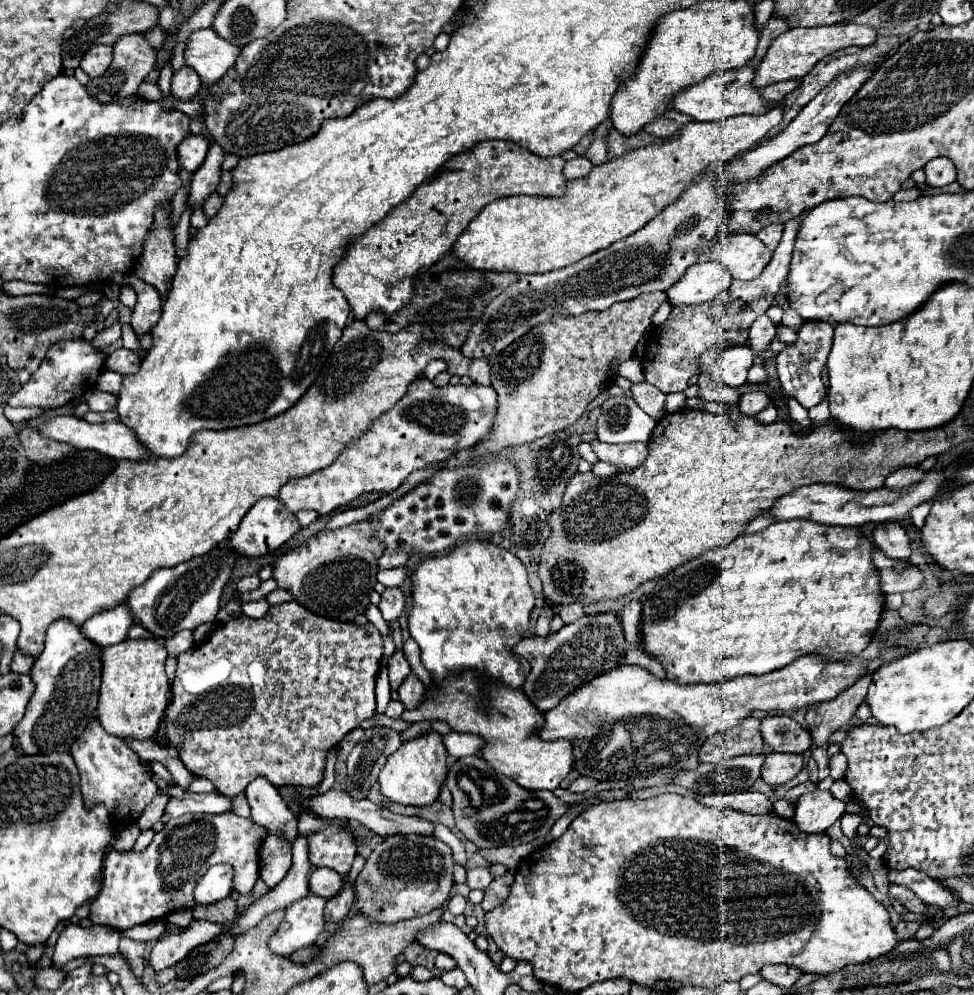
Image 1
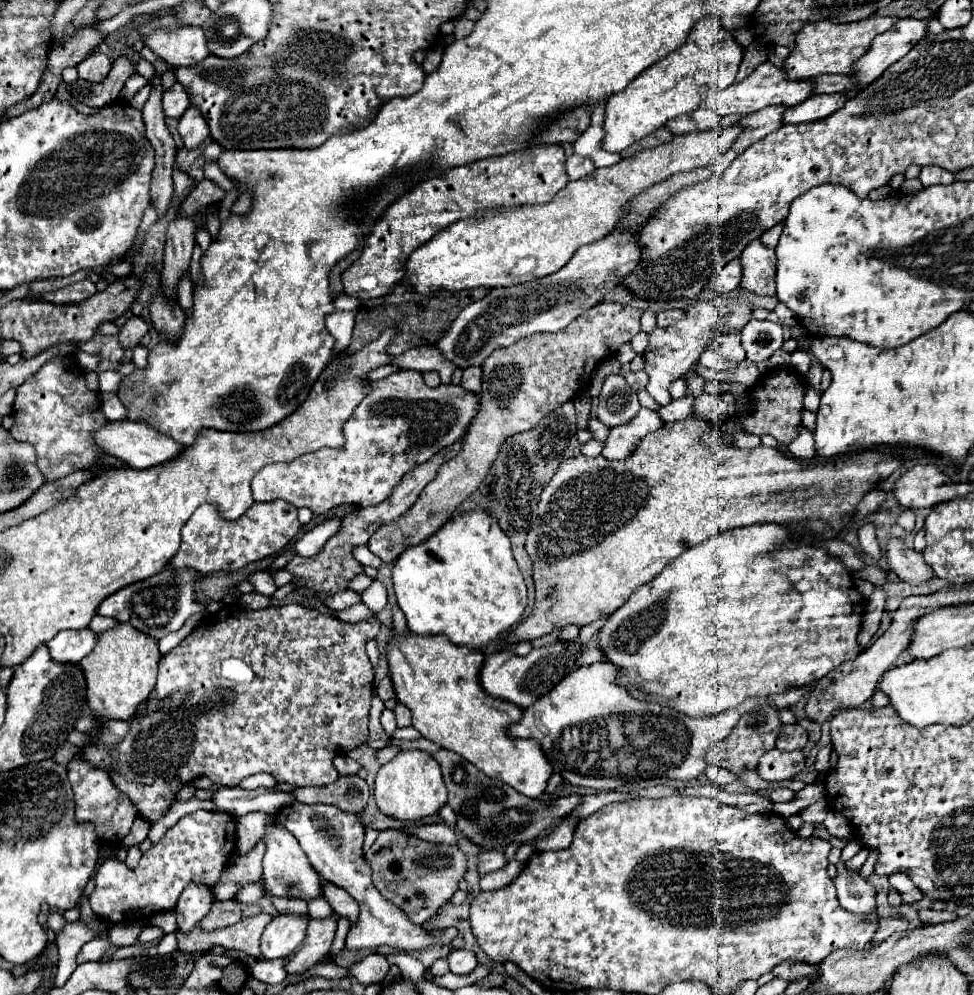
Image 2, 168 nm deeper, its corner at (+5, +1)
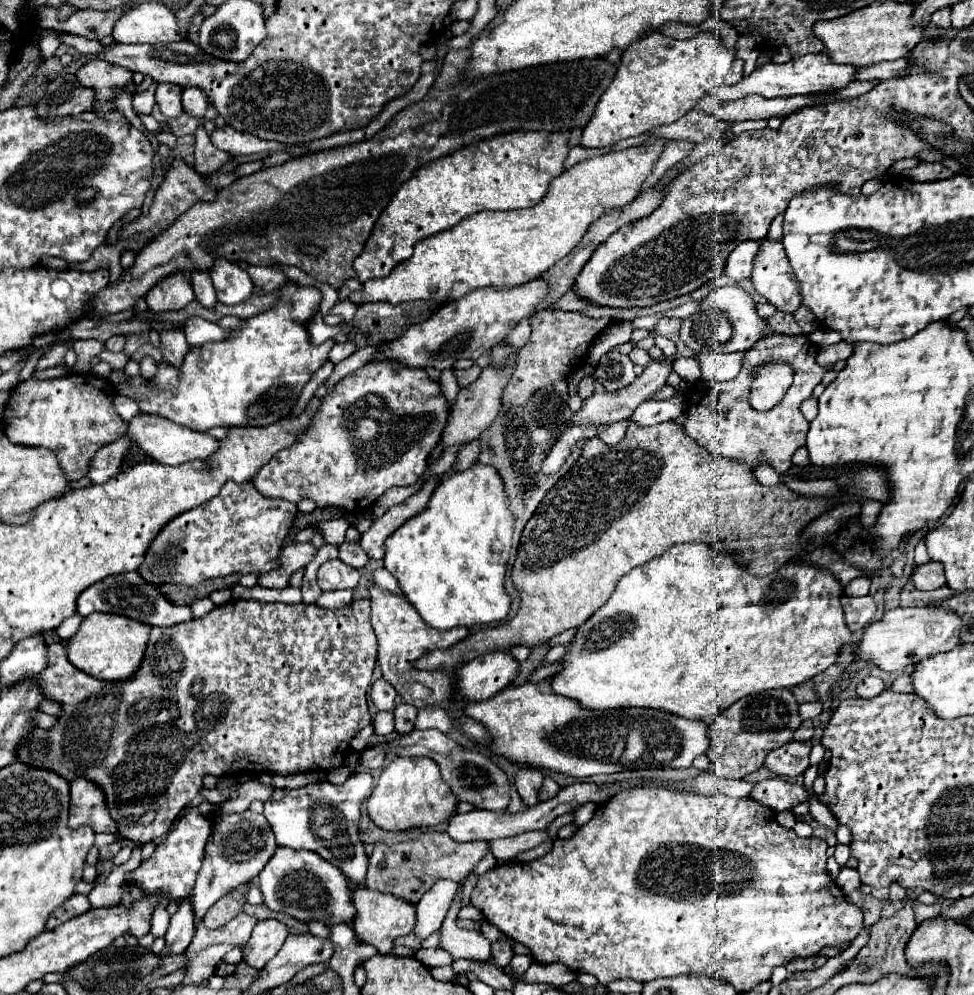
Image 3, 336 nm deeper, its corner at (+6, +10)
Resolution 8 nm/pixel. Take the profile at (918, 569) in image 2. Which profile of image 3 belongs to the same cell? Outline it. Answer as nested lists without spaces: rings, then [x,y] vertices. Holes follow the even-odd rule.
[[[927,561],[923,565],[917,565],[911,573],[911,581],[921,591],[931,591],[937,587],[943,587],[945,585],[943,565],[939,561]]]

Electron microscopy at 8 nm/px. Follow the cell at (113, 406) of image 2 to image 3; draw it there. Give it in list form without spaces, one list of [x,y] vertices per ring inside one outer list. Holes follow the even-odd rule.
[[[117,395],[117,397],[115,397],[115,411],[117,411],[125,421],[129,421],[131,417],[135,417],[135,415],[139,413],[139,407],[137,407],[137,403],[135,403],[131,397]]]

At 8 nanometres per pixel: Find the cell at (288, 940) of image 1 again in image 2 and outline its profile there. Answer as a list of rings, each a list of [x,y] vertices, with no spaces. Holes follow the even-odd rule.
[[[276,916],[264,930],[260,950],[264,960],[286,958],[304,940],[306,916]]]

